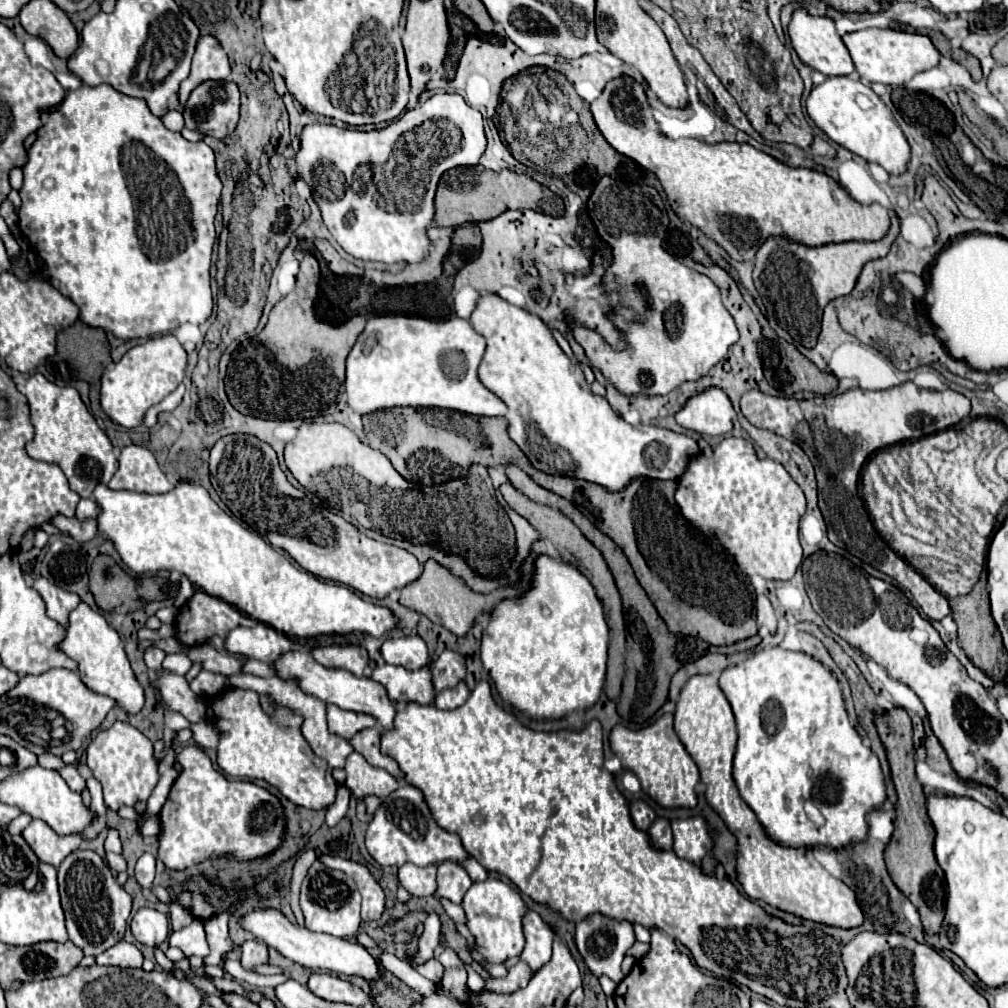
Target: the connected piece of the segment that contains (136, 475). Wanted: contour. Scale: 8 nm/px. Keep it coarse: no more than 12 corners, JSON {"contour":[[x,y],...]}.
{"contour":[[126,446],[112,490],[164,494],[172,484],[150,450]]}

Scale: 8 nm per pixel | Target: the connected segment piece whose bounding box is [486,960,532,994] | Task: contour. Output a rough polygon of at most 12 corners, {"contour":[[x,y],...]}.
{"contour":[[526,962],[508,970],[506,978],[488,978],[486,990],[512,994],[528,986],[532,970]]}

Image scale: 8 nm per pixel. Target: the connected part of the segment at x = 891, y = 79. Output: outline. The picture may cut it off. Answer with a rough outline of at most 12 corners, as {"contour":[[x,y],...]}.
{"contour":[[916,32],[844,34],[864,82],[900,86],[938,66]]}

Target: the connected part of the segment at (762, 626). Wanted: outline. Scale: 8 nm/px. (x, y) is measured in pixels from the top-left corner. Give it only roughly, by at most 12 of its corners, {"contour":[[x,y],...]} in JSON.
{"contour":[[766,596],[756,598],[760,637],[774,634],[777,617]]}

